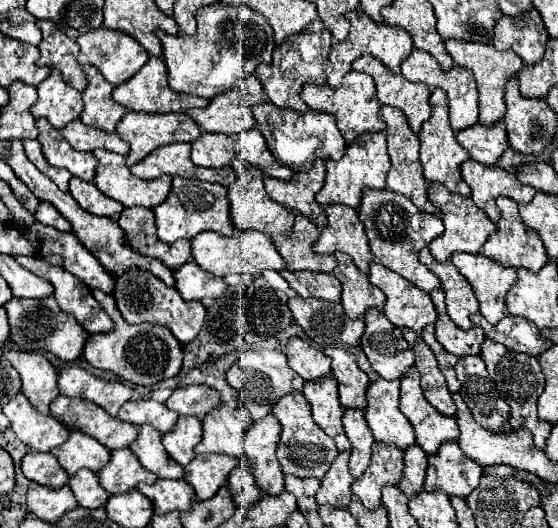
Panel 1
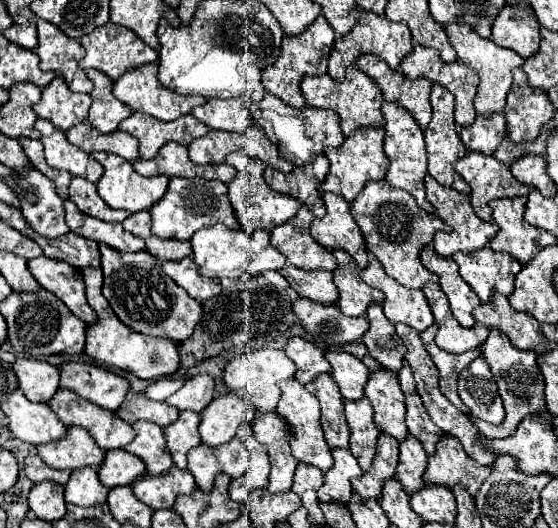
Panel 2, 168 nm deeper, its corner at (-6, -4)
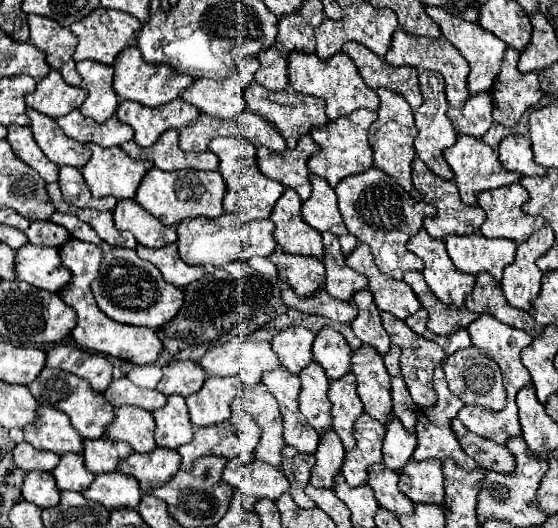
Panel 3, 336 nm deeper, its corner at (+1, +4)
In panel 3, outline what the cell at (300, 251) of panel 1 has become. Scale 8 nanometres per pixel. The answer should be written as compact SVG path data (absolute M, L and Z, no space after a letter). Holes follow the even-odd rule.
M285 189L285 193L277 199L271 213L271 221L275 223L275 239L287 253L311 255L315 259L321 259L321 233L301 219L301 205L303 201L295 189Z

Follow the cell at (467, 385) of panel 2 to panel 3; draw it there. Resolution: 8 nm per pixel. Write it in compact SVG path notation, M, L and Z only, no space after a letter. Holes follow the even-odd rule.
M471 345L467 349L459 349L453 355L449 355L443 361L443 371L445 371L445 379L449 383L449 389L459 395L459 399L463 399L465 405L481 405L487 409L503 409L505 407L505 391L503 391L503 379L501 379L501 371L499 365L489 359L485 355L483 349Z

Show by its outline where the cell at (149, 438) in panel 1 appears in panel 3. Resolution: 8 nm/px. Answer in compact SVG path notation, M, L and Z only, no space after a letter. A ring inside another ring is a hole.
M123 405L115 409L115 419L107 425L105 437L113 441L127 441L133 451L145 453L155 449L155 419L141 407Z

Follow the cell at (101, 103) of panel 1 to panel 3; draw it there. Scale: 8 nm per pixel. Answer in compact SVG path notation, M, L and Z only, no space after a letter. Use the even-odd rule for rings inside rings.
M81 61L77 63L77 73L83 77L87 99L81 105L81 113L91 117L93 121L105 123L109 117L115 115L119 99L113 91L113 67L103 65L97 61Z

